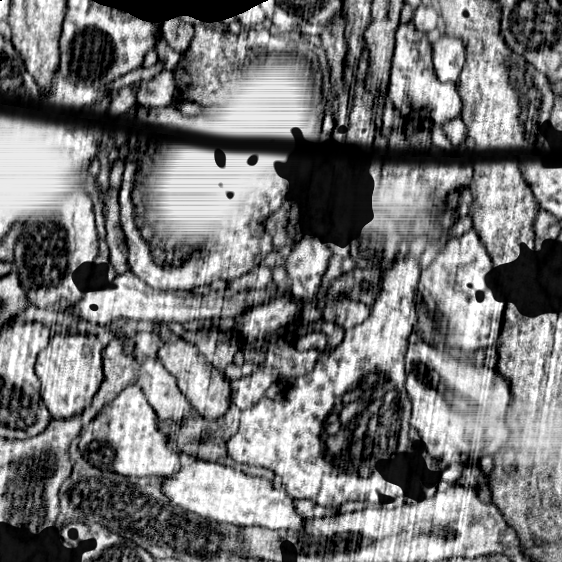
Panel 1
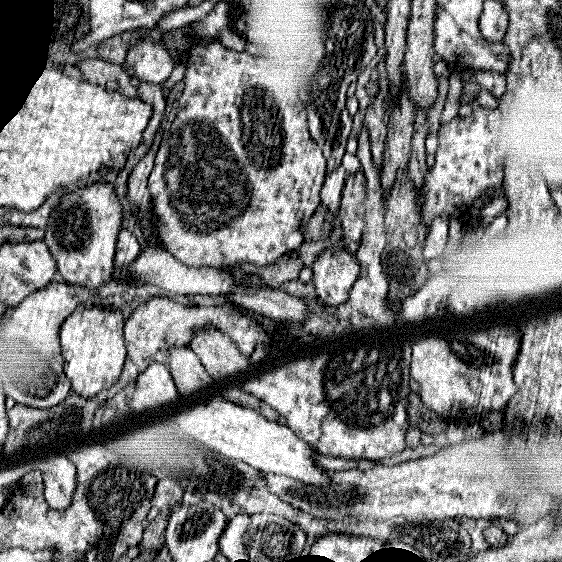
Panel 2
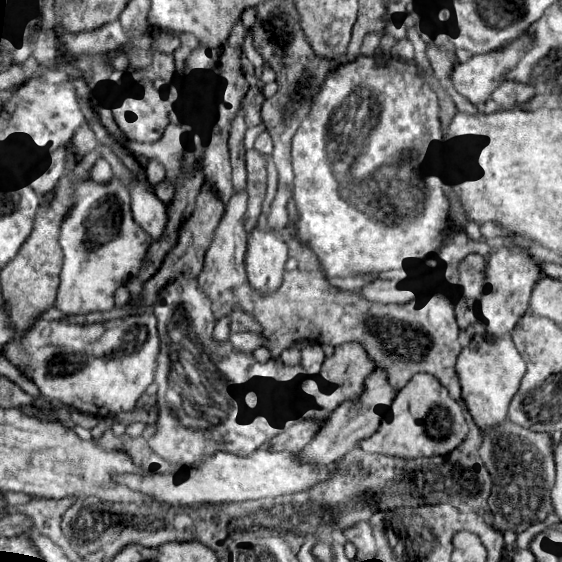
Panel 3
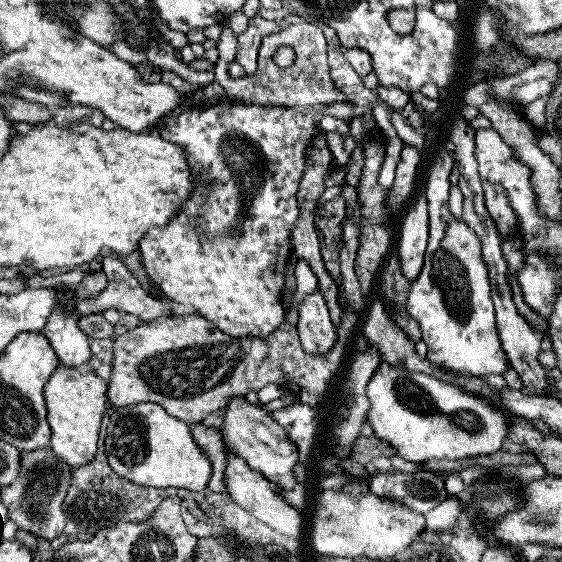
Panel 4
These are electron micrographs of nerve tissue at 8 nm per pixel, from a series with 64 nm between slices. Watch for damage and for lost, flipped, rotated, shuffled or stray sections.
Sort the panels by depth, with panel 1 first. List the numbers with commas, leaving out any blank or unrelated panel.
1, 2, 3, 4

